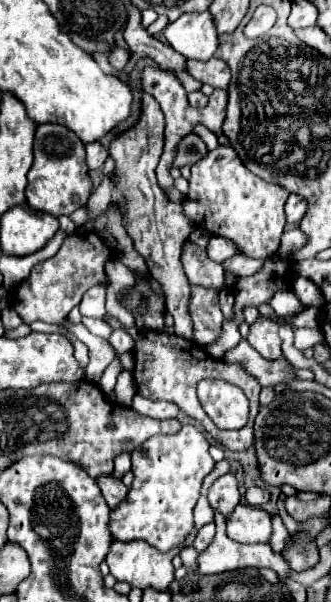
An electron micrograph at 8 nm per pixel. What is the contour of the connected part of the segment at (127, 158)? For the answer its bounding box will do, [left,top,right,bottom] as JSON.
[109,92,193,340]

